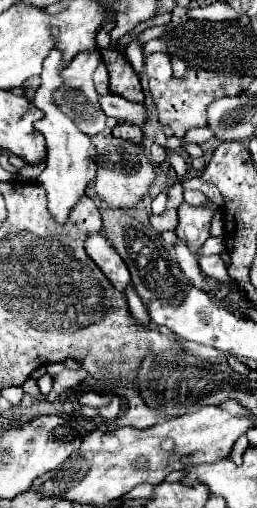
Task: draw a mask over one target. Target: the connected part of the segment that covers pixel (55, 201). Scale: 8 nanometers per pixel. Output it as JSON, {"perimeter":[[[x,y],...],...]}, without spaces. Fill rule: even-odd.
{"perimeter":[[[52,49],[48,53],[48,57],[44,59],[44,69],[40,73],[42,85],[36,89],[36,97],[34,97],[34,105],[40,111],[44,111],[44,117],[40,121],[36,121],[36,129],[46,137],[46,145],[48,145],[46,169],[40,173],[38,183],[46,189],[48,209],[58,223],[64,223],[68,219],[70,209],[84,195],[86,185],[92,183],[94,175],[96,175],[96,163],[94,163],[96,149],[92,145],[92,139],[86,133],[82,133],[78,129],[78,125],[74,125],[74,121],[66,113],[62,113],[58,103],[54,101],[54,91],[58,87],[62,87],[62,69],[64,67],[66,67],[66,63],[62,59],[62,51]]]}

